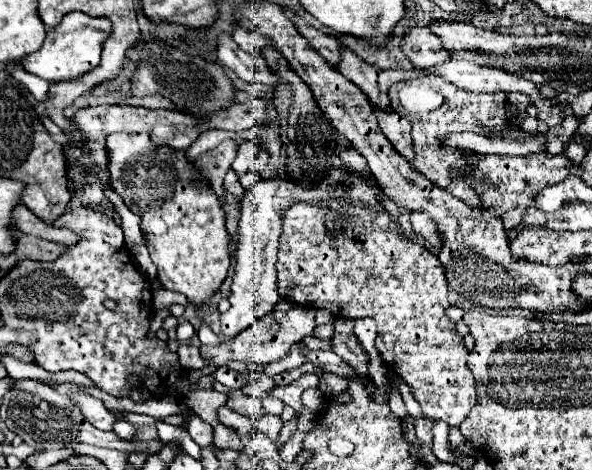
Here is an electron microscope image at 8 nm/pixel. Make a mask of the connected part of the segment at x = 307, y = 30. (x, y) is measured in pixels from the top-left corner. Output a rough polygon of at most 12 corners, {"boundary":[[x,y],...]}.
{"boundary":[[303,19],[295,21],[299,33],[325,61],[341,61],[341,43],[311,29]]}

